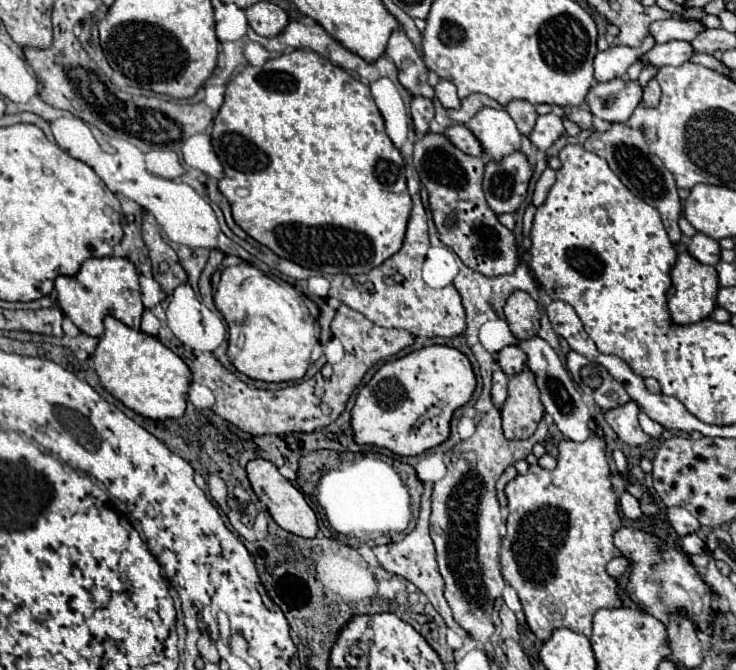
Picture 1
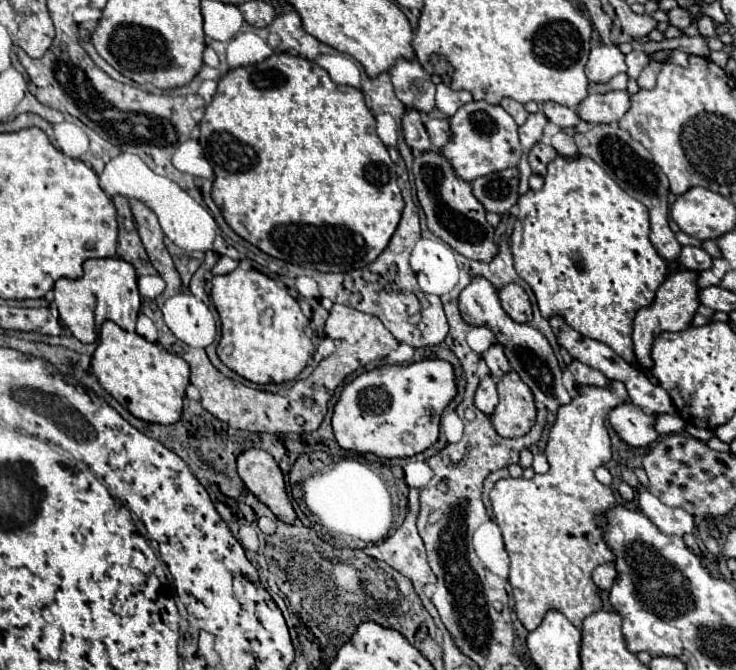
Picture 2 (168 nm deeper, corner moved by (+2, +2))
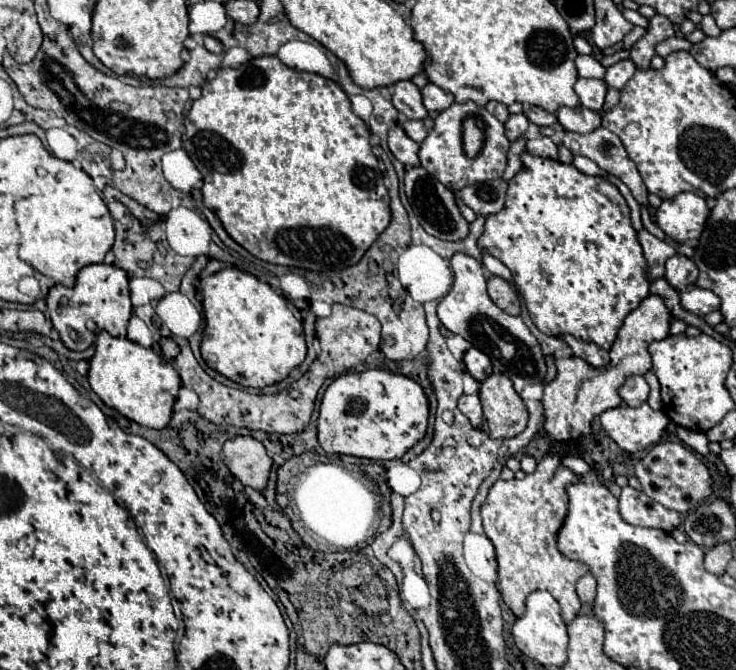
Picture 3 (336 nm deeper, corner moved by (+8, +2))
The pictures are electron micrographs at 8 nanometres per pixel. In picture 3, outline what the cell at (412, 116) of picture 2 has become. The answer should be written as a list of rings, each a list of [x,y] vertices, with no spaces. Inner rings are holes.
[[[399,124],[389,130],[387,146],[389,146],[391,154],[393,154],[405,168],[415,168],[415,166],[419,166],[419,160],[417,160],[417,142],[409,140],[409,136],[405,136],[405,132],[403,132],[403,128],[401,128]]]

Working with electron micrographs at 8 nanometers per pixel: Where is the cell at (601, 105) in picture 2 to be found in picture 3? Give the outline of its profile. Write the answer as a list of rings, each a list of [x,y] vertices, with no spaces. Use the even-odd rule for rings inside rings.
[[[577,106],[577,108],[559,108],[557,110],[557,122],[563,126],[563,130],[567,132],[579,132],[579,134],[587,134],[595,128],[601,126],[601,114],[585,108],[585,106]]]

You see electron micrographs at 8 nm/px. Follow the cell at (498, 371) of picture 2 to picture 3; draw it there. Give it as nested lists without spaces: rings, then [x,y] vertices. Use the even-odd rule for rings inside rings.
[[[469,348],[463,356],[463,362],[465,362],[465,370],[477,380],[477,382],[483,382],[493,370],[491,370],[491,364],[489,364],[489,358],[477,350],[477,348]]]

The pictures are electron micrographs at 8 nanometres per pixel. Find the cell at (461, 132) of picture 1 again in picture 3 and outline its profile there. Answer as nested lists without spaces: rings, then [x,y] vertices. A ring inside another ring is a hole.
[[[425,118],[425,120],[403,120],[401,128],[405,130],[405,134],[411,140],[421,144],[421,140],[425,140],[425,136],[429,134],[429,128],[433,128],[433,120],[431,118]]]

